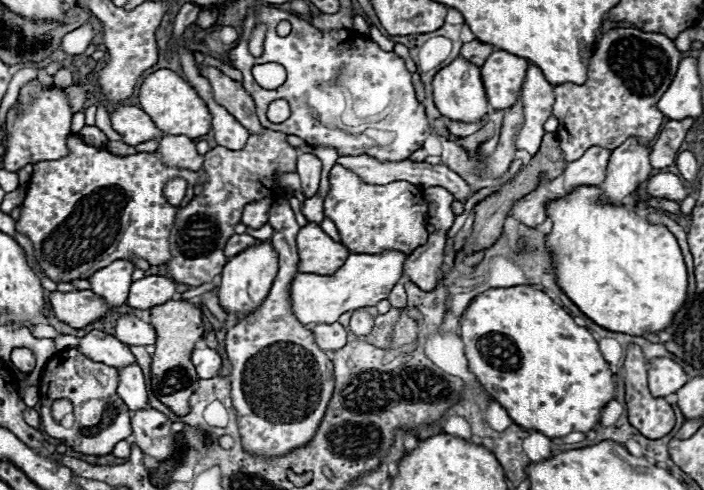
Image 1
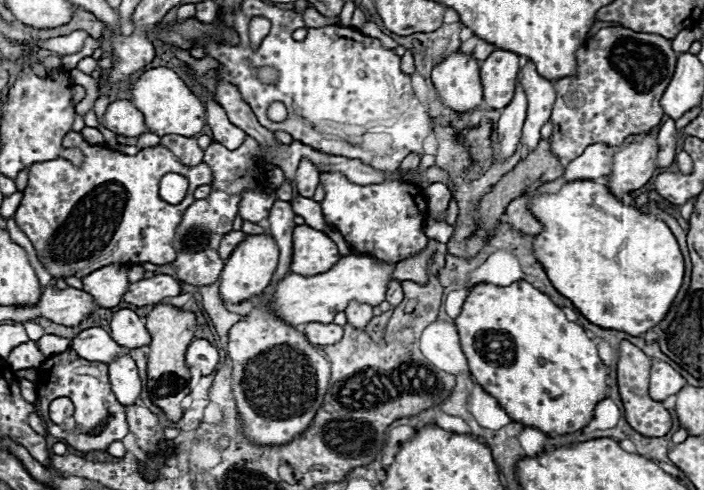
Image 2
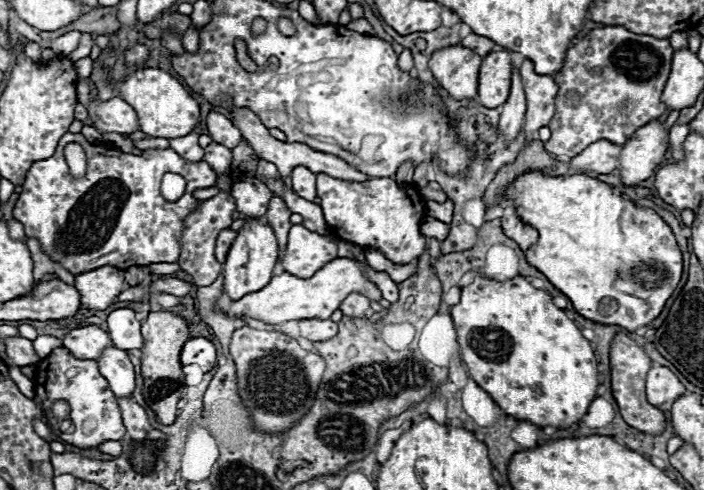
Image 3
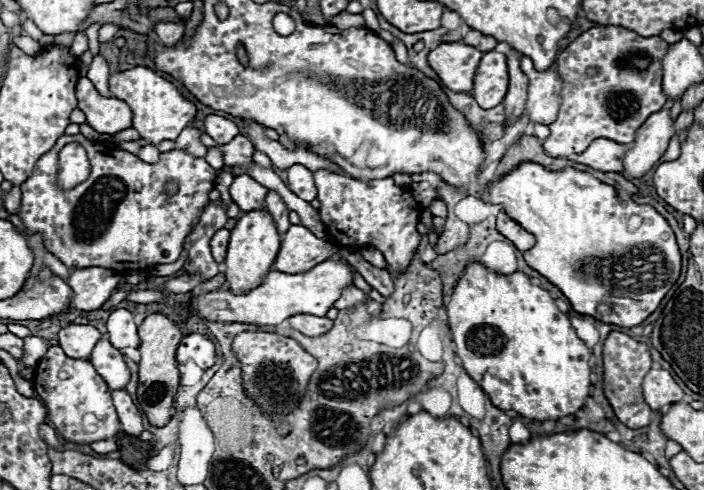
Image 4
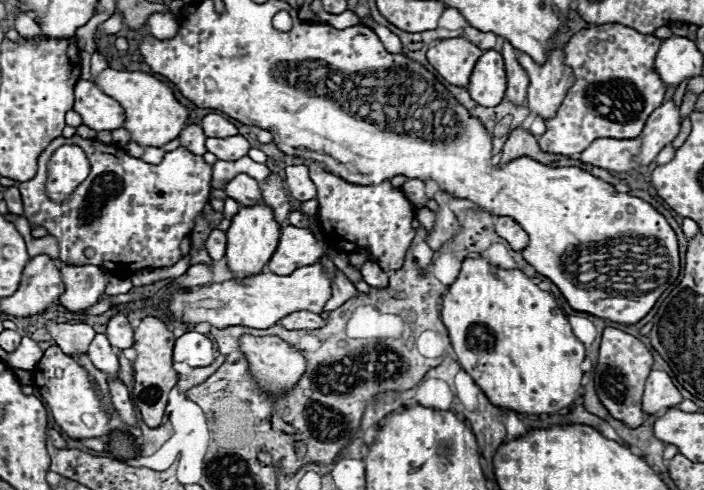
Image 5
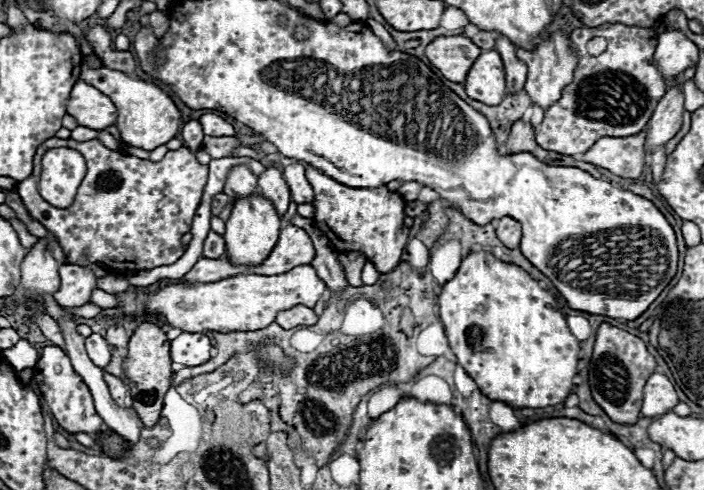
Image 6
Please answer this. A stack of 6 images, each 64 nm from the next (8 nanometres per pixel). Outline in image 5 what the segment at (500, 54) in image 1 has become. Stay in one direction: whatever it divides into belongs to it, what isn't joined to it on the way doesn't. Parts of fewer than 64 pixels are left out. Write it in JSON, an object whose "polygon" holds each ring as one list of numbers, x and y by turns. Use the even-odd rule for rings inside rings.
{"polygon":[[486,50,474,66,468,86,470,96,484,108,498,106,506,92,506,70,502,54]]}

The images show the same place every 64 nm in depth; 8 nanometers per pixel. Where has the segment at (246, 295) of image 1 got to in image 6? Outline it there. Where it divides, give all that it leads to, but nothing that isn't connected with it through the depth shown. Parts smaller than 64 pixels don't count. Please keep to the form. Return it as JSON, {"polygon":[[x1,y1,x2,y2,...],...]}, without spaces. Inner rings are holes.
{"polygon":[[252,194,252,198,238,198,234,202,232,214,226,220,226,254,232,264,236,266,260,266,272,248,278,242,280,234,280,216,276,214,276,208,266,198]]}

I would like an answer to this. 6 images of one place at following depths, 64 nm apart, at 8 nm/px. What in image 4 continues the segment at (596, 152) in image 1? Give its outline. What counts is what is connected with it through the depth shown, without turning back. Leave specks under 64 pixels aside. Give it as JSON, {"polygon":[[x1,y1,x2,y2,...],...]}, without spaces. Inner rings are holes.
{"polygon":[[598,138,582,154,576,156,576,162,600,172,622,172,622,156,626,150,626,144,618,144,608,138]]}

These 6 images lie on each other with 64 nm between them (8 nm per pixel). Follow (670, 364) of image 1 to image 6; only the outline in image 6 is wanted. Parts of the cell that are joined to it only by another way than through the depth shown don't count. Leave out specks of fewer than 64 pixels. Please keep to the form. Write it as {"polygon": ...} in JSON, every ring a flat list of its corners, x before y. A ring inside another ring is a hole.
{"polygon":[[654,372,644,388,644,404,642,404,642,416,660,416,672,410,678,404,678,394,672,386,672,382,664,376]]}

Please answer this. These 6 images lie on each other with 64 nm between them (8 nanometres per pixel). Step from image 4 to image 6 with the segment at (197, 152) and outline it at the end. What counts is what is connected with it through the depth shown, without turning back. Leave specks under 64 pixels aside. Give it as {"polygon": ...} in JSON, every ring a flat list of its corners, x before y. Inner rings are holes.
{"polygon":[[196,120,186,122,184,128,182,128,182,140,184,140,186,148,190,148,192,152,200,150,202,148,202,140,204,140,204,132,202,132,200,122,196,122]]}

